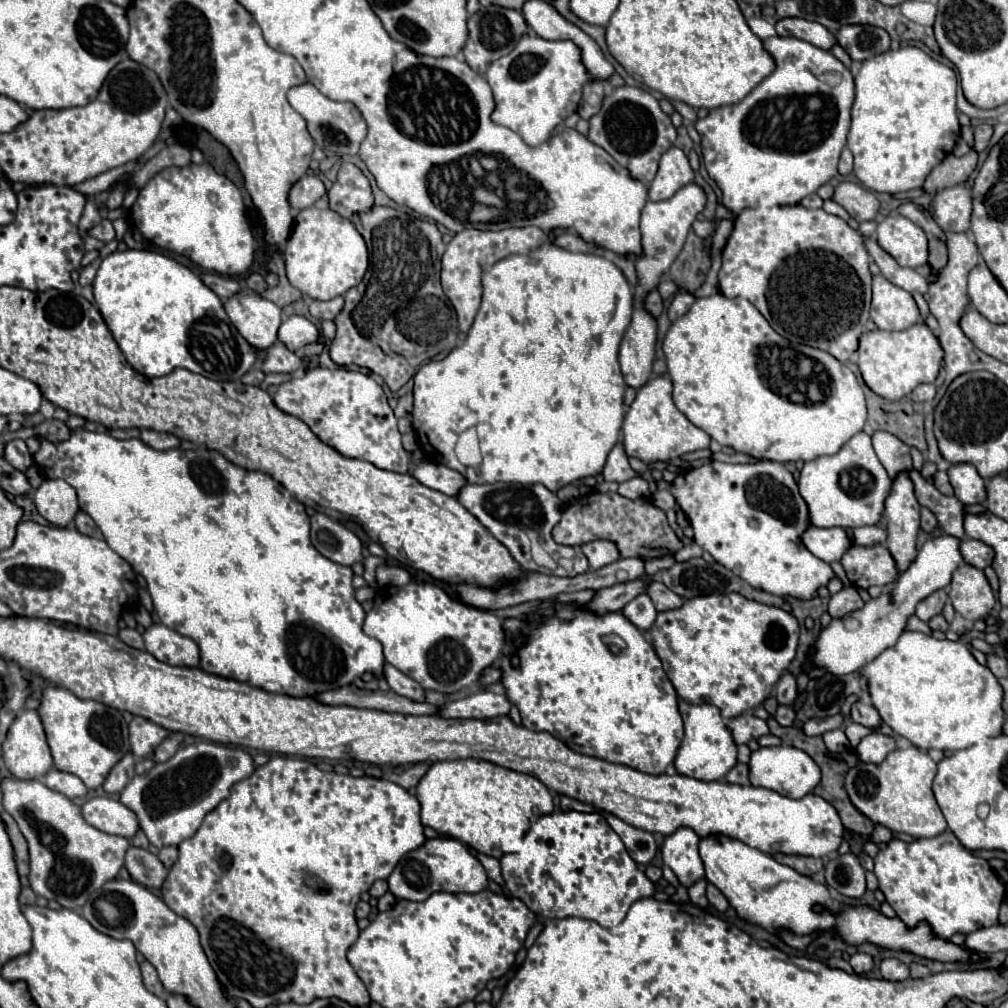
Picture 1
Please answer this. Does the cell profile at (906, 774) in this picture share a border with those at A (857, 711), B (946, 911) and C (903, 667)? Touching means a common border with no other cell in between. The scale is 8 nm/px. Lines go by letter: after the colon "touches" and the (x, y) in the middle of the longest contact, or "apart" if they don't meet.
A: apart
B: touches (932, 836)
C: touches (917, 747)

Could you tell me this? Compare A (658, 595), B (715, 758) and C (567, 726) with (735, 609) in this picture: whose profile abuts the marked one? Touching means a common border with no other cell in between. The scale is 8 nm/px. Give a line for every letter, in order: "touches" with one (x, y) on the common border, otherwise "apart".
A: touches (672, 608)
B: touches (704, 703)
C: touches (662, 665)

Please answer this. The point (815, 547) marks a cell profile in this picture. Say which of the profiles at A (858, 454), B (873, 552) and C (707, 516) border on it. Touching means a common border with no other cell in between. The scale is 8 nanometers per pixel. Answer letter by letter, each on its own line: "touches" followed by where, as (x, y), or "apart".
A: touches (831, 526)
B: touches (845, 552)
C: touches (810, 550)

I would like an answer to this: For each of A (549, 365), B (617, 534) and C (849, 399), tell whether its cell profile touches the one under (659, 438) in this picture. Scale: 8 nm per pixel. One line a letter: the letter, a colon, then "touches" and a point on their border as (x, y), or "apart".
A: touches (622, 423)
B: apart
C: touches (682, 412)

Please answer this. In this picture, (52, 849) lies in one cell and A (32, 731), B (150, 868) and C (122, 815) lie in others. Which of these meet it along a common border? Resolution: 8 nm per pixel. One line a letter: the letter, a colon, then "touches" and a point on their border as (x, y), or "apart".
A: touches (25, 779)
B: touches (124, 857)
C: touches (98, 828)

